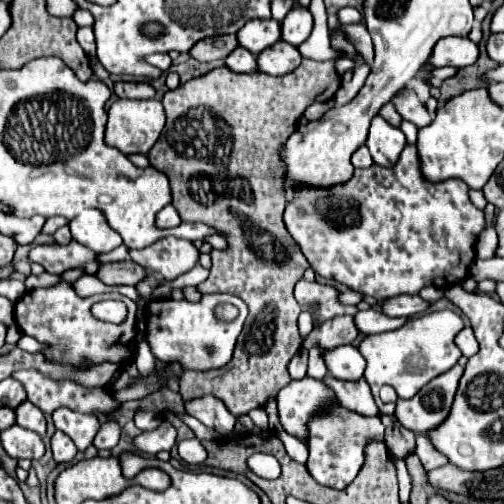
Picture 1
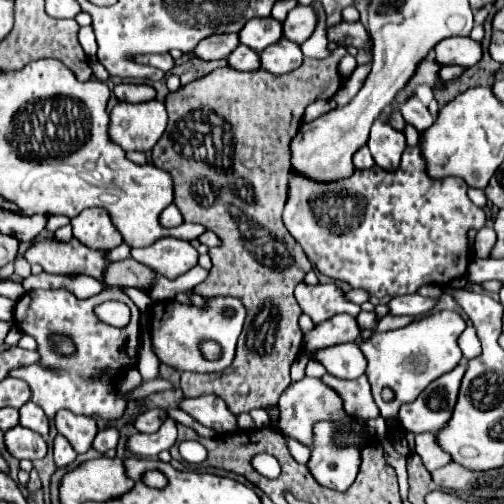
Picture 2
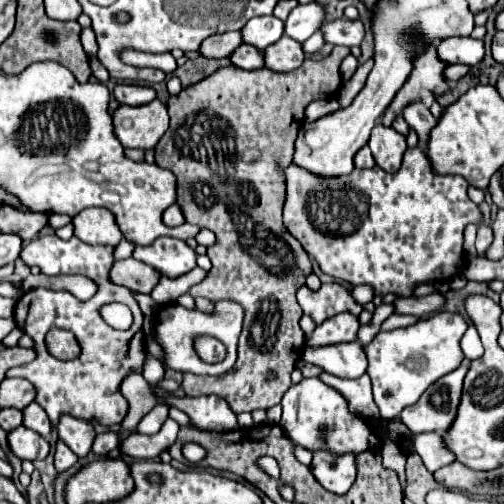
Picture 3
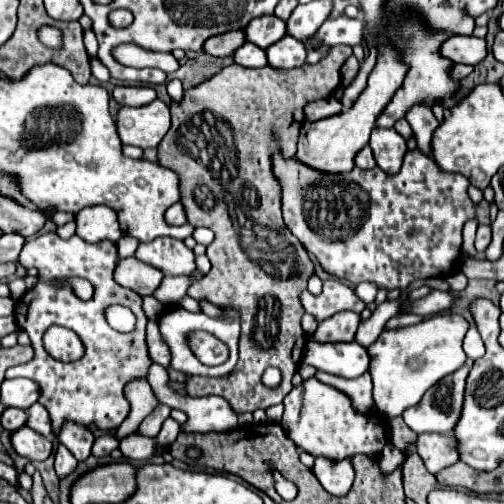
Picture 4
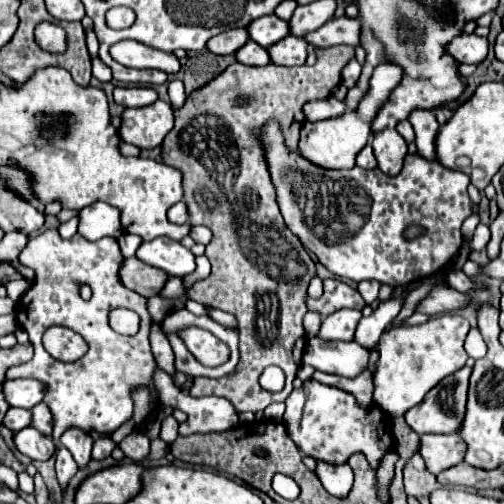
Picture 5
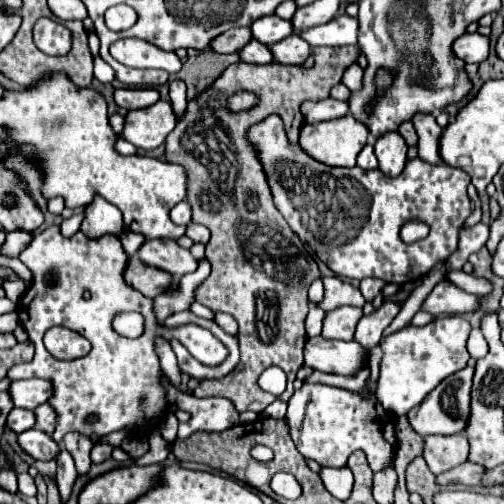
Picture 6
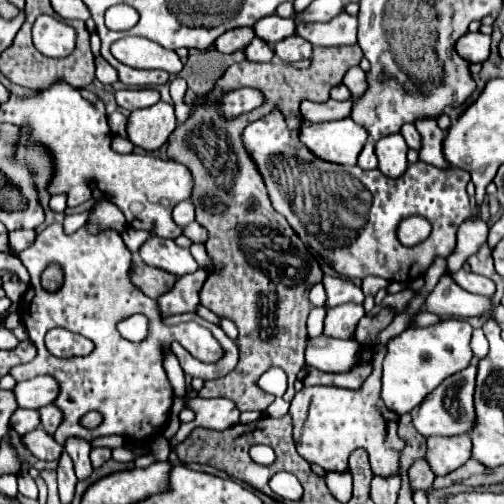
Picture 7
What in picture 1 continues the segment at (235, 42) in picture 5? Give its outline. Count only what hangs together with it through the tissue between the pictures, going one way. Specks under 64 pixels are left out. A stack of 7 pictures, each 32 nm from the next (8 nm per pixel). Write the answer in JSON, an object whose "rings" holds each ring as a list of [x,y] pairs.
{"rings":[[[236,34],[228,36],[212,36],[212,38],[202,38],[196,42],[190,50],[190,56],[200,62],[210,62],[210,60],[224,60],[234,48],[238,46]]]}

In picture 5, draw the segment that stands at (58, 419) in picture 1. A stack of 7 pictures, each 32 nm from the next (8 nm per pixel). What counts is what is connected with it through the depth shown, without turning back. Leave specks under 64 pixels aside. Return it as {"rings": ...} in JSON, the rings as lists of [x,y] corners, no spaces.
{"rings":[[[68,428],[64,436],[60,438],[60,444],[70,450],[78,466],[86,466],[90,460],[90,450],[92,450],[92,436],[88,432],[76,432],[76,428]]]}

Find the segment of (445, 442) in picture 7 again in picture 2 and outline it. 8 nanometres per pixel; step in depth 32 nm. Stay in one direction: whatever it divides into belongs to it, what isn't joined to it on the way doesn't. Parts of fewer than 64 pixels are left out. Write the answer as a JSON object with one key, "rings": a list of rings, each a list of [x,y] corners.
{"rings":[[[430,432],[416,436],[416,454],[422,458],[426,470],[430,470],[430,472],[436,468],[442,468],[450,462],[450,456],[444,450],[440,450],[440,446],[434,440],[434,434],[430,434]]]}

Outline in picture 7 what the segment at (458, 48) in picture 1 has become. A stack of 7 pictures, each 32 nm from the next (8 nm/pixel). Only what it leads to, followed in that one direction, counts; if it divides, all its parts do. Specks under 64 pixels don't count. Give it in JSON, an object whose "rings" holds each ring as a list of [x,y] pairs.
{"rings":[[[482,32],[464,34],[456,42],[456,52],[468,62],[484,62],[490,54],[490,36]]]}

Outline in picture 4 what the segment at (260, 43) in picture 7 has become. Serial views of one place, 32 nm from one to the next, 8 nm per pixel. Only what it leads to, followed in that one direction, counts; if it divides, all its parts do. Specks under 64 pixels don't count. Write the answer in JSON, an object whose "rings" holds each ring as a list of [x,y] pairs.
{"rings":[[[246,42],[234,52],[234,62],[244,68],[262,68],[266,66],[266,52],[262,48],[256,48],[254,44]]]}

